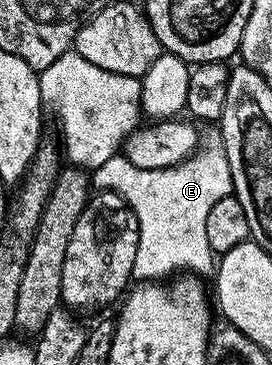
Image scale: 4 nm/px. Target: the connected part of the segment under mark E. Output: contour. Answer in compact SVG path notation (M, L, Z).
M213 138L213 140L207 141L206 144L204 141L204 143L202 143L200 145L200 147L198 147L196 153L194 155L190 156L188 160L183 161L182 164L178 164L176 168L161 168L161 169L159 169L157 172L152 173L151 180L154 180L153 188L141 188L137 192L138 198L141 200L145 200L145 201L142 202L141 208L140 208L140 204L139 204L139 207L136 209L137 221L139 222L139 250L135 250L135 266L133 267L134 277L136 277L136 279L138 281L141 281L141 282L153 282L153 281L156 281L158 278L165 278L165 277L161 277L161 276L169 276L170 275L169 277L172 277L174 274L177 274L177 273L172 274L172 272L177 272L180 270L180 268L186 268L186 270L189 271L186 273L196 274L198 277L205 278L205 275L207 275L208 272L210 275L210 273L212 273L214 271L214 268L215 268L215 253L211 250L211 246L207 246L207 213L209 211L211 211L211 206L215 206L215 202L219 202L219 198L227 198L228 196L233 195L233 179L231 178L231 166L227 162L227 154L225 153L225 149L222 148L222 146L221 146L220 139Z

